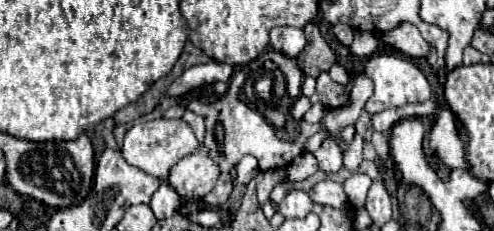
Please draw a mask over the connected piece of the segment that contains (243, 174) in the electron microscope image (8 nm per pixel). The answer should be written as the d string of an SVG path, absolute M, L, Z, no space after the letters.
M245 155L239 163L237 163L237 183L247 185L257 173L257 159Z

